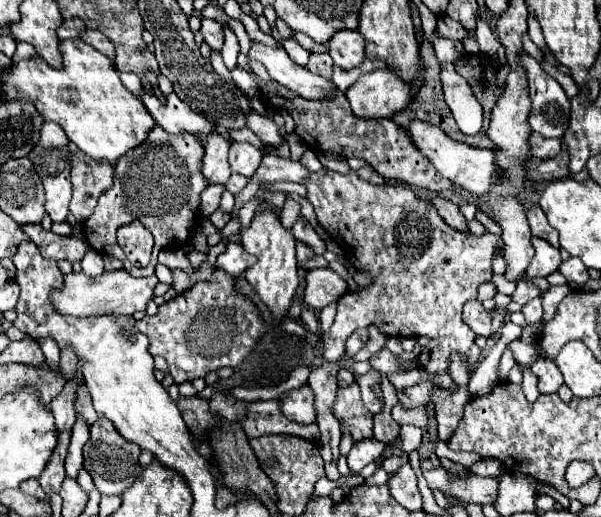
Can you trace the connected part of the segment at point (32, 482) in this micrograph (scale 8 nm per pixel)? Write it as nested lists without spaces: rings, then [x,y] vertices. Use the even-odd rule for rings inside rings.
[[[28,479],[28,481],[24,481],[24,483],[20,485],[20,489],[22,489],[26,495],[36,497],[38,501],[44,501],[44,499],[46,499],[44,491],[42,491],[42,489],[40,489],[40,485],[38,485],[38,479]]]

